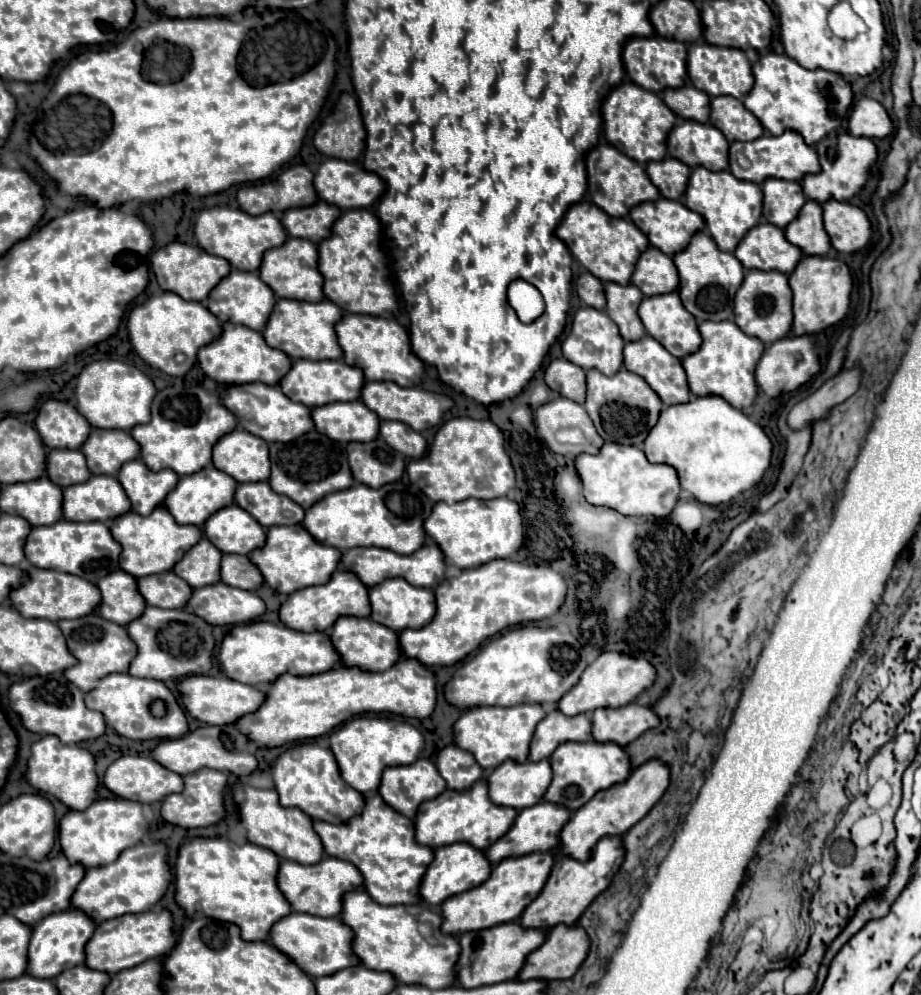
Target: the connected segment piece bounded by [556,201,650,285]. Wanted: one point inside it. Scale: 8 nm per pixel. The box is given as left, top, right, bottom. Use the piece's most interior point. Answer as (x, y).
(608, 247)

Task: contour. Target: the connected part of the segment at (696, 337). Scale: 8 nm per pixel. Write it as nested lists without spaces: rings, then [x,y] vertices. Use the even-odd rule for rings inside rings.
[[[666,293],[666,295],[654,295],[654,297],[644,297],[638,309],[638,315],[644,323],[644,329],[648,335],[652,335],[658,343],[662,343],[664,349],[668,349],[674,357],[682,359],[684,355],[690,355],[698,351],[702,337],[696,327],[696,319],[682,307],[682,301],[678,299],[678,293]]]

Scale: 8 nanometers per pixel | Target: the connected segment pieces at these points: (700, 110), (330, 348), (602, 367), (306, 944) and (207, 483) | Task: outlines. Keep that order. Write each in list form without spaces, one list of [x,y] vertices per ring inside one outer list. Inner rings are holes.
[[[694,87],[666,89],[662,91],[662,99],[680,119],[706,123],[710,117],[710,97],[704,91],[698,91]]]
[[[278,299],[266,327],[262,331],[266,343],[274,349],[284,351],[290,359],[340,359],[342,349],[338,347],[334,323],[342,317],[342,309],[328,299],[310,303],[294,299]]]
[[[580,307],[574,315],[572,331],[562,343],[562,353],[568,361],[582,367],[584,371],[598,369],[604,375],[614,375],[622,367],[622,347],[624,339],[620,337],[618,327],[604,311],[598,311],[594,307]]]
[[[290,913],[274,923],[270,931],[270,943],[290,957],[310,977],[332,975],[340,969],[358,965],[358,957],[352,959],[352,929],[344,925],[340,917],[316,917],[308,913]]]
[[[208,465],[204,467],[202,471],[194,473],[194,475],[184,475],[180,477],[178,485],[166,495],[164,499],[164,505],[166,509],[172,513],[172,517],[176,519],[176,523],[180,525],[196,525],[196,527],[202,527],[204,521],[218,509],[230,505],[234,501],[234,491],[236,491],[236,481],[218,471],[214,465]]]

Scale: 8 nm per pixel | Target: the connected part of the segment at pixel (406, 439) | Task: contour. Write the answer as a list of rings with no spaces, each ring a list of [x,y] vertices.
[[[380,423],[380,437],[394,447],[394,451],[410,457],[420,459],[426,451],[426,439],[418,431],[410,431],[406,423]]]

